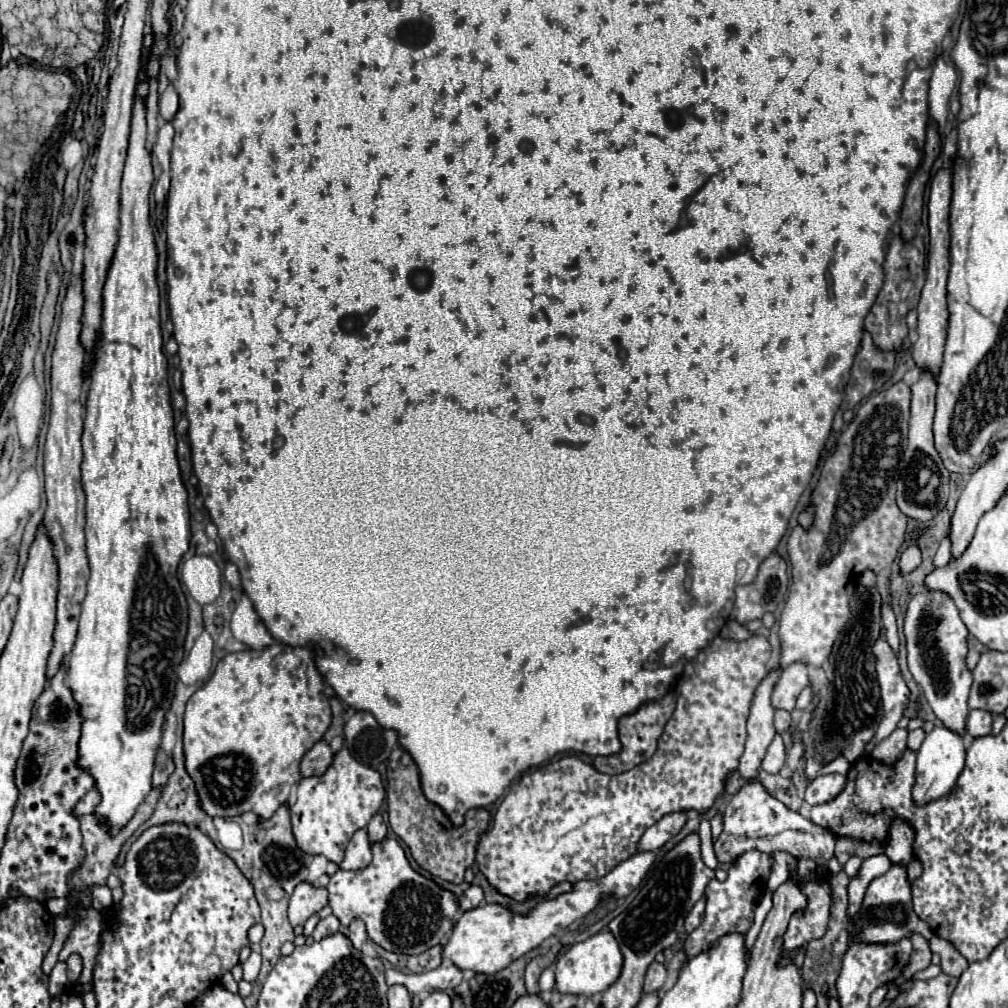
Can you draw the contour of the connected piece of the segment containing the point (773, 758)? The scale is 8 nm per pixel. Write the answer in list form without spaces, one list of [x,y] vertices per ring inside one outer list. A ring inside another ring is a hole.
[[[776,734],[776,738],[772,740],[772,744],[770,744],[770,748],[768,748],[768,752],[766,752],[766,758],[762,760],[762,770],[766,770],[768,774],[778,774],[780,770],[782,770],[782,766],[784,766],[784,742],[782,742],[782,738]]]

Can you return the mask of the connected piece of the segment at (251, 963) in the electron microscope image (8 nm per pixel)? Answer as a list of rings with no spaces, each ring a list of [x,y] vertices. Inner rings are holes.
[[[252,950],[250,958],[244,962],[244,980],[254,982],[256,976],[258,976],[258,972],[260,972],[260,964],[262,964],[260,952],[258,952],[258,950]]]

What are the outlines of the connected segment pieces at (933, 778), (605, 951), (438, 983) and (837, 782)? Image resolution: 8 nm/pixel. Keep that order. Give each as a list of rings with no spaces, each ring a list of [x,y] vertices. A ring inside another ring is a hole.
[[[936,726],[930,734],[926,734],[926,738],[918,750],[918,760],[916,760],[916,782],[912,788],[914,804],[924,806],[930,800],[938,800],[938,798],[946,796],[954,788],[954,784],[964,768],[964,756],[966,756],[964,742],[952,730],[948,730],[944,726]]]
[[[602,930],[594,936],[590,936],[584,942],[572,944],[554,964],[556,972],[556,990],[562,994],[576,994],[576,996],[596,996],[598,992],[604,992],[620,974],[622,970],[622,952],[618,948],[616,938],[608,932]]]
[[[442,964],[430,972],[424,974],[402,974],[400,970],[386,970],[386,984],[404,984],[408,988],[410,994],[420,994],[424,992],[432,992],[432,990],[450,990],[456,988],[462,982],[464,974],[460,968],[456,968],[454,964]]]
[[[840,774],[818,776],[806,786],[804,800],[812,806],[830,802],[844,790],[844,784],[846,784],[846,776],[840,776]]]

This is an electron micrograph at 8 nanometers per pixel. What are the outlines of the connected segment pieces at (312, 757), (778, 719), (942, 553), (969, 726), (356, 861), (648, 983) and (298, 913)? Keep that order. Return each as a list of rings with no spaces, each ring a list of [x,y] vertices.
[[[318,740],[302,758],[300,762],[300,774],[302,776],[320,776],[326,772],[326,768],[332,762],[332,750],[326,744],[326,740]]]
[[[776,710],[776,714],[774,714],[774,726],[776,726],[776,730],[778,732],[784,732],[784,730],[788,730],[790,728],[790,712],[786,712],[786,710]]]
[[[944,538],[940,542],[940,548],[938,548],[936,556],[934,556],[934,566],[940,568],[940,564],[948,564],[948,562],[950,562],[950,540]]]
[[[970,710],[968,722],[966,722],[966,730],[974,738],[988,736],[990,730],[992,730],[992,714],[984,712],[984,710]]]
[[[360,828],[354,832],[340,868],[360,870],[360,868],[366,868],[370,864],[370,860],[372,860],[372,852],[370,852],[370,842],[368,842],[368,832],[366,832],[366,828]]]
[[[652,962],[648,966],[648,972],[646,972],[646,980],[644,980],[644,992],[656,992],[662,988],[666,980],[666,968],[664,964],[660,962]]]
[[[300,882],[290,896],[288,920],[292,926],[304,924],[312,914],[320,912],[328,904],[328,890],[316,888],[310,882]]]

